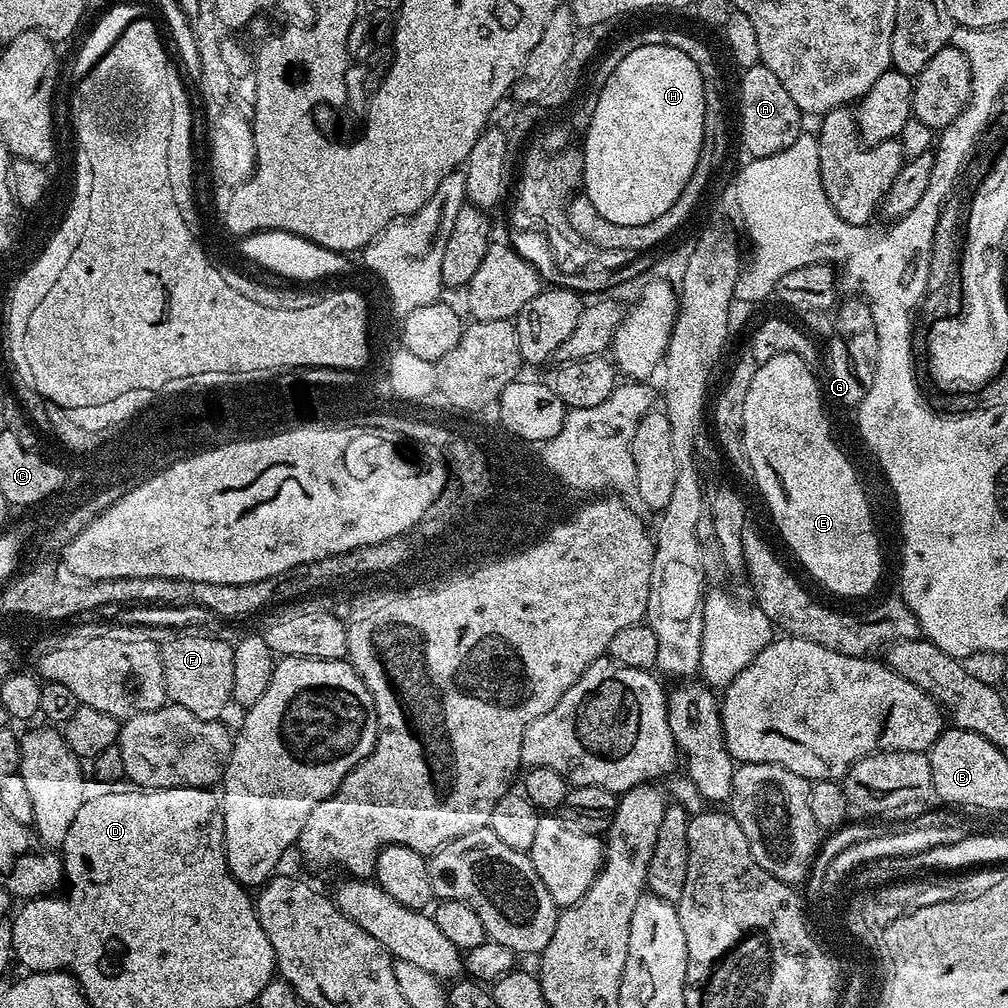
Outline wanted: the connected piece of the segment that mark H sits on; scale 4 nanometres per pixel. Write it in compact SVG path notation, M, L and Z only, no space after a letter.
M638 46L638 50L630 50L626 58L622 58L614 74L607 78L604 85L598 88L595 93L596 105L594 114L590 118L588 131L583 133L582 151L584 154L584 175L582 177L582 192L590 202L594 204L598 214L609 222L617 223L621 226L642 226L643 223L654 222L660 215L664 214L674 202L678 202L679 195L682 194L694 174L694 166L700 157L703 140L703 116L706 114L706 102L704 101L704 79L698 70L698 66L682 50L674 50L673 46Z

